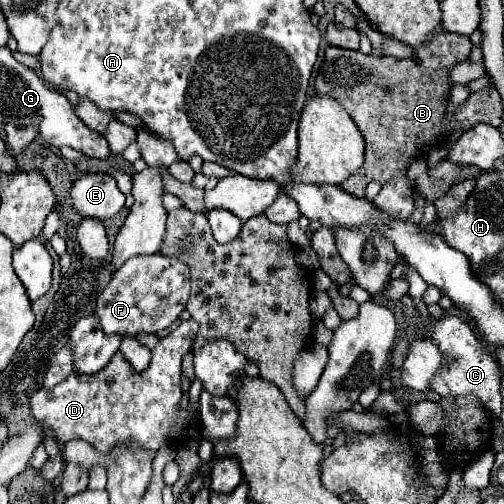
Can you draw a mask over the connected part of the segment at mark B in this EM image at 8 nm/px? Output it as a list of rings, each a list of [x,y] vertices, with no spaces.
[[[440,32],[414,50],[410,58],[398,60],[394,56],[366,56],[360,50],[346,50],[338,46],[326,48],[326,58],[316,76],[316,92],[338,100],[356,122],[366,140],[366,158],[362,168],[342,182],[342,190],[364,196],[366,184],[376,180],[390,182],[406,172],[414,152],[422,146],[444,142],[452,132],[466,132],[476,122],[500,126],[500,94],[492,88],[472,92],[468,100],[448,120],[446,106],[450,98],[448,68],[468,60],[470,38],[450,32]]]

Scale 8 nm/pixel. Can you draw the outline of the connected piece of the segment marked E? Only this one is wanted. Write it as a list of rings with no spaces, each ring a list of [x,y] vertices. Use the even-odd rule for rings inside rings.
[[[82,174],[72,186],[74,208],[82,216],[112,218],[124,206],[124,194],[110,174]]]

